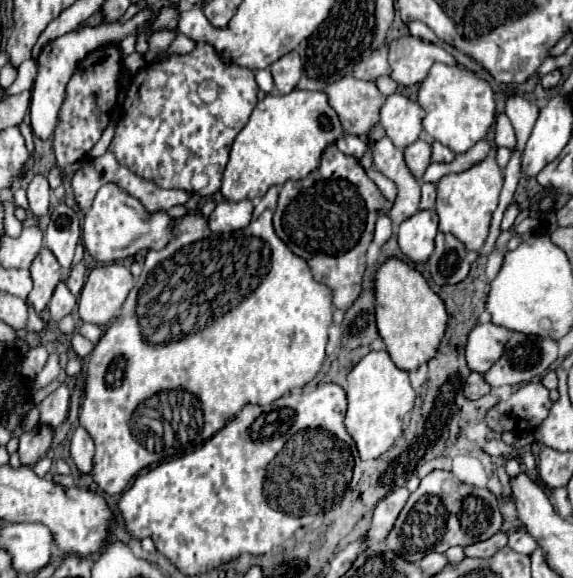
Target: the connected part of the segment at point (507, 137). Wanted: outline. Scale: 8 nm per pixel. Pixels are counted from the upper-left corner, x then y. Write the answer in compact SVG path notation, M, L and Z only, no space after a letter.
M498 113L496 115L496 125L494 125L494 131L496 131L496 145L504 145L504 147L510 147L514 149L514 143L516 143L516 137L514 137L514 129L512 129L512 123L510 119L506 117L506 113Z

